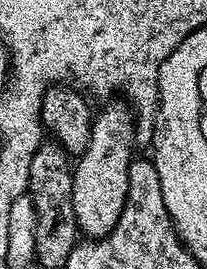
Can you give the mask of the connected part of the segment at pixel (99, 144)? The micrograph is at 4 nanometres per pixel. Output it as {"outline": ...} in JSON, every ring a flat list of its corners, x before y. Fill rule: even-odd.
{"outline":[[126,102,111,103,92,121,88,149,78,156,73,170,73,213,80,232,87,239,103,239,117,225,127,204,129,193,128,169,133,162,131,146,135,143,136,124]]}

